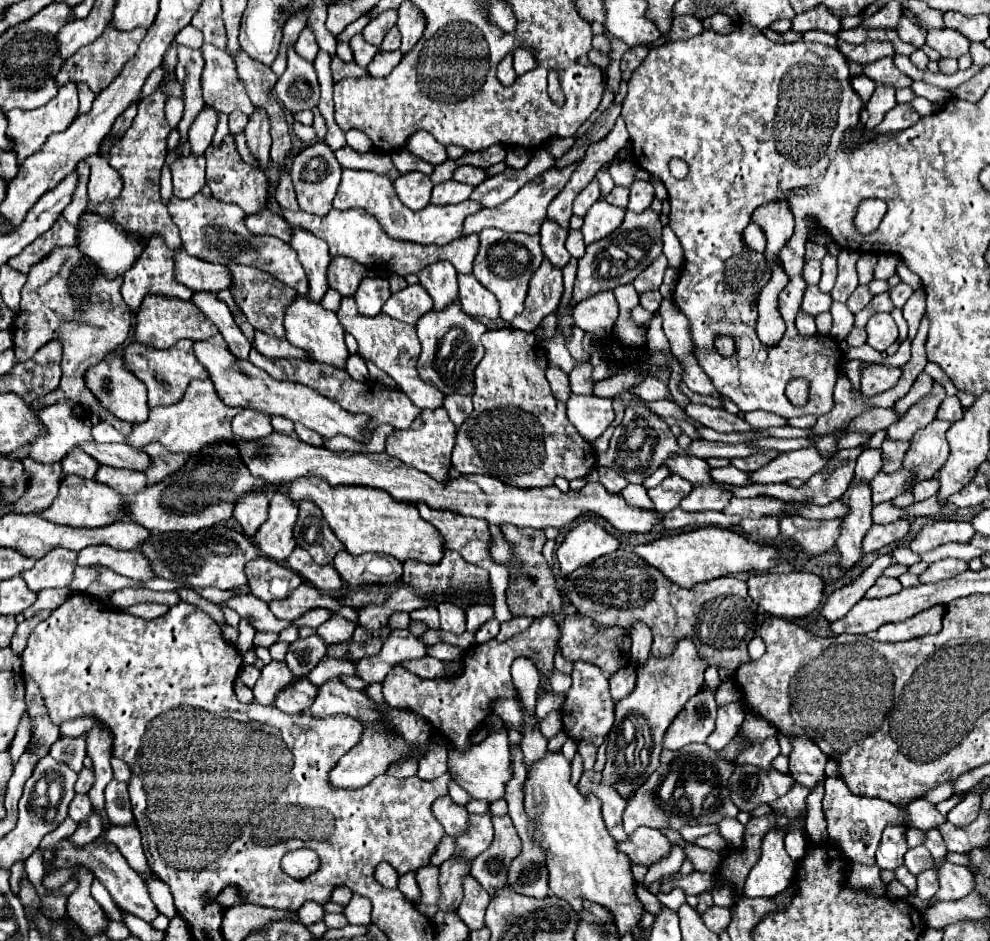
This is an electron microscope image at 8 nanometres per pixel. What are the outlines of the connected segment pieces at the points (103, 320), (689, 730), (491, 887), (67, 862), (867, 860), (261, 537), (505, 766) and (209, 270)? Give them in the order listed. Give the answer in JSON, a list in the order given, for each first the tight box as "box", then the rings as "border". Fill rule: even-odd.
[{"box":[12,247,132,435],"border":[[[58,247],[56,251],[52,251],[52,255],[48,255],[48,259],[42,259],[40,263],[36,263],[36,267],[32,267],[22,289],[20,313],[16,315],[12,325],[16,337],[16,361],[30,359],[48,341],[62,343],[62,378],[59,387],[35,400],[32,404],[35,411],[60,399],[72,399],[74,403],[86,407],[90,413],[100,413],[102,419],[112,423],[122,435],[130,435],[132,425],[108,415],[108,411],[102,409],[102,405],[94,399],[84,383],[84,371],[104,359],[104,355],[116,351],[130,333],[132,315],[120,295],[120,285],[122,277],[106,279],[98,267],[86,263],[78,247]],[[40,279],[48,281],[40,285]]]},{"box":[664,691,716,751],"border":[[[710,691],[694,695],[664,735],[664,749],[678,751],[690,743],[704,743],[716,721],[716,701]]]},{"box":[472,813,522,895],"border":[[[490,813],[490,817],[492,817],[492,823],[494,823],[494,841],[490,843],[490,847],[488,847],[482,855],[478,855],[478,857],[472,861],[472,877],[476,877],[476,881],[478,881],[490,895],[494,895],[500,887],[506,885],[508,867],[510,867],[512,859],[514,859],[516,855],[520,855],[522,843],[520,843],[520,837],[516,835],[516,829],[514,829],[510,817],[494,817],[492,813]]]},{"box":[54,837,158,921],"border":[[[100,837],[100,841],[94,841],[94,843],[86,845],[84,849],[76,849],[74,845],[70,845],[70,841],[62,841],[62,845],[56,853],[54,865],[56,867],[72,867],[74,863],[84,863],[86,867],[90,867],[94,877],[108,889],[108,893],[112,895],[114,903],[120,909],[124,909],[144,921],[154,921],[158,917],[158,911],[148,895],[146,883],[142,881],[140,875],[136,875],[136,871],[132,871],[132,867],[128,867],[128,861],[120,855],[120,851],[116,851],[114,843],[104,843],[104,837]]]},{"box":[824,759,908,865],"border":[[[830,759],[826,765],[826,795],[824,795],[824,815],[826,815],[827,832],[830,839],[840,843],[840,849],[848,859],[854,863],[872,865],[874,853],[880,843],[882,831],[888,825],[902,825],[908,827],[908,815],[904,809],[882,801],[882,799],[870,799],[870,797],[854,797],[848,787],[842,783],[840,775],[836,773],[836,763]]]},{"box":[254,491,298,561],"border":[[[282,491],[272,493],[268,519],[254,537],[254,543],[266,557],[274,561],[286,561],[288,553],[294,551],[296,539],[292,531],[296,525],[296,513],[298,507],[290,499],[286,499]]]},{"box":[436,713,512,803],"border":[[[492,713],[486,719],[486,727],[490,727],[490,735],[480,745],[468,747],[466,751],[452,747],[452,743],[448,743],[444,737],[440,737],[436,741],[448,749],[448,773],[452,775],[452,781],[456,781],[472,799],[482,799],[482,801],[492,803],[492,801],[504,797],[506,781],[512,777],[510,743],[508,743],[506,725],[498,715]]]},{"box":[174,249,232,291],"border":[[[184,249],[174,253],[176,279],[190,287],[192,291],[222,291],[232,287],[232,273],[226,265],[206,263],[202,259],[190,257]]]}]

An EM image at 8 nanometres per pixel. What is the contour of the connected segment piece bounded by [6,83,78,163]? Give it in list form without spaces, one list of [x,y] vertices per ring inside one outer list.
[[[74,83],[62,85],[60,91],[58,91],[58,95],[54,99],[50,99],[44,107],[38,107],[38,109],[32,109],[32,111],[12,109],[6,115],[8,115],[8,137],[12,139],[12,143],[16,141],[14,153],[18,157],[18,163],[22,163],[28,155],[36,153],[52,133],[64,131],[64,127],[68,127],[68,123],[72,123],[72,119],[78,115],[76,85]]]

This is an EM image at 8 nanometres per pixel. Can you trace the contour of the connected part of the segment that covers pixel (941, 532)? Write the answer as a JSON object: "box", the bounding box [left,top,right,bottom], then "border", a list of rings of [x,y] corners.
{"box":[908,519,974,553],"border":[[[938,519],[938,521],[932,521],[930,525],[924,525],[916,533],[916,537],[908,543],[908,547],[914,553],[924,553],[924,551],[930,551],[938,545],[952,543],[952,541],[966,543],[972,539],[972,535],[974,535],[974,527],[970,523]]]}

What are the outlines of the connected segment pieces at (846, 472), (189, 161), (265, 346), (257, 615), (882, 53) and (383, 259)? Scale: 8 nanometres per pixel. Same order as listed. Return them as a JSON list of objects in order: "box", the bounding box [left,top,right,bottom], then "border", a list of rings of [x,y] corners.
[{"box":[732,446,864,505],"border":[[[861,446],[855,448],[842,449],[838,451],[828,465],[816,473],[812,479],[808,479],[800,489],[794,489],[786,483],[774,483],[774,485],[746,485],[746,487],[732,487],[734,497],[760,497],[760,495],[770,495],[774,499],[782,499],[782,501],[800,501],[800,503],[812,503],[812,505],[828,505],[836,499],[840,499],[844,495],[844,491],[850,487],[852,479],[854,479],[854,470],[858,456],[864,451]]]},{"box":[170,155,206,199],"border":[[[202,155],[178,157],[170,165],[172,181],[174,181],[174,195],[180,199],[190,199],[192,195],[200,193],[206,183],[204,167],[206,167],[206,161]]]},{"box":[253,331,308,359],"border":[[[256,331],[256,337],[254,337],[253,347],[256,347],[262,355],[266,357],[286,357],[286,359],[308,359],[308,355],[290,345],[286,339],[276,339],[272,335],[266,335],[262,331]]]},{"box":[219,595,292,633],"border":[[[236,595],[236,597],[232,597],[232,599],[228,599],[228,601],[219,605],[234,609],[240,617],[248,619],[256,631],[280,633],[282,629],[292,625],[288,621],[276,619],[272,615],[272,611],[268,609],[268,605],[264,601],[260,601],[260,599],[256,599],[254,595]]]},{"box":[836,39,894,65],"border":[[[838,39],[836,49],[846,59],[852,59],[852,61],[862,63],[862,65],[878,61],[878,59],[888,57],[888,55],[894,55],[894,47],[888,41],[866,41],[862,45],[850,45],[850,43],[844,43]]]},{"box":[282,209,478,277],"border":[[[332,209],[326,217],[308,215],[304,211],[282,211],[282,217],[294,227],[314,233],[316,237],[324,239],[330,247],[332,257],[350,257],[360,265],[386,265],[390,271],[406,277],[410,273],[418,273],[430,263],[436,261],[450,261],[458,273],[472,273],[472,261],[478,251],[478,235],[468,235],[460,239],[460,245],[418,245],[418,243],[406,243],[406,241],[394,241],[388,235],[384,235],[384,229],[376,223],[372,215],[360,209],[348,209],[338,211]]]}]

